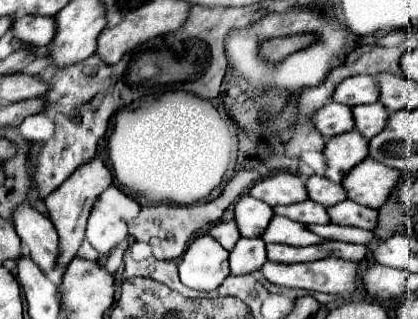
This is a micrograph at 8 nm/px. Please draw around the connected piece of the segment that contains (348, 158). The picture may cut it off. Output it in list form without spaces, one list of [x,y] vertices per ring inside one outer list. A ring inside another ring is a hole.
[[[356,129],[332,137],[324,149],[328,159],[328,169],[324,175],[334,183],[342,183],[346,173],[368,157],[368,149],[368,139],[364,139]]]

